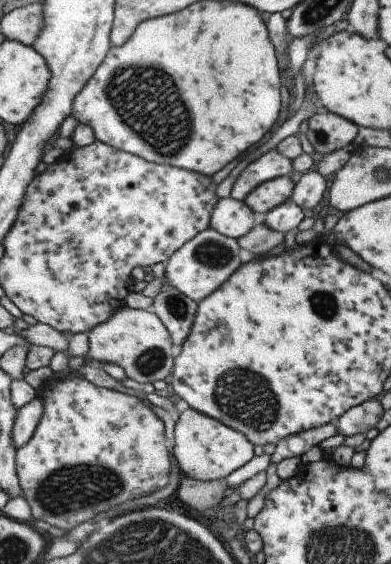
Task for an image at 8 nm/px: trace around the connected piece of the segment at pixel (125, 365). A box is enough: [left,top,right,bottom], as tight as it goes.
[88,305,175,383]

